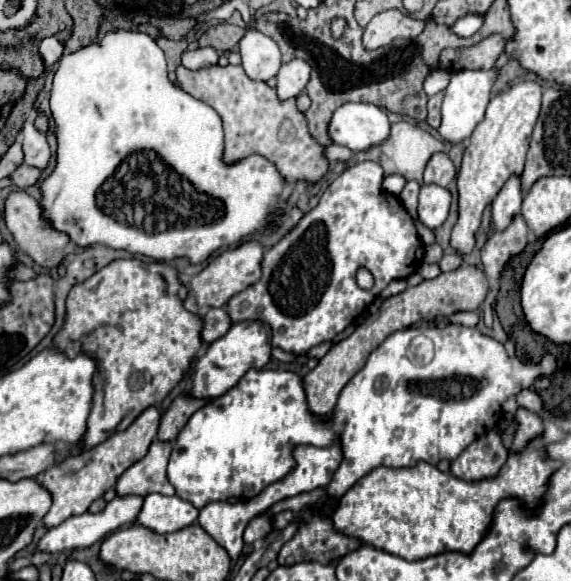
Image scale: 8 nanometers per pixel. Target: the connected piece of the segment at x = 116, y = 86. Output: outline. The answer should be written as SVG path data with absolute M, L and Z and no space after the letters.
M110 31L104 37L98 37L90 45L62 55L60 65L54 73L52 91L50 91L50 117L52 117L52 129L56 135L56 165L52 173L40 183L40 207L42 217L56 229L70 237L70 243L78 247L88 247L94 243L112 247L112 249L124 249L128 253L140 253L146 257L154 257L158 261L172 261L174 257L188 257L192 263L202 263L208 259L208 255L220 247L238 245L242 237L260 231L268 223L268 207L274 207L280 211L282 207L282 187L284 179L276 171L276 167L266 161L260 155L252 155L248 159L242 159L238 163L224 163L222 151L222 131L220 131L220 115L206 103L194 99L192 95L184 93L176 83L168 81L166 71L166 59L162 49L156 45L156 41L140 31Z

